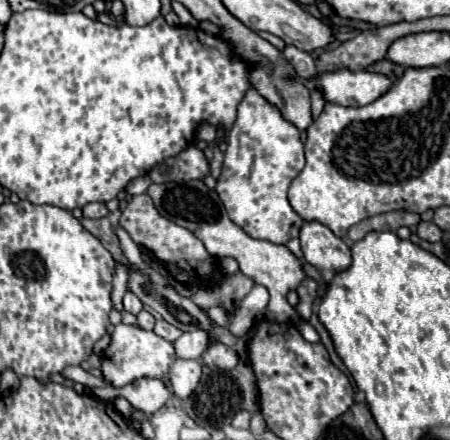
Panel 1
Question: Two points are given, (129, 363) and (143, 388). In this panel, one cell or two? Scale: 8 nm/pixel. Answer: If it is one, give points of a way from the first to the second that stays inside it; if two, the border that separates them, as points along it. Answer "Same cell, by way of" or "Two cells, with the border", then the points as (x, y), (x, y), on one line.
Two cells, with the border (108, 384), (116, 388), (122, 388), (127, 387), (130, 383), (133, 383), (138, 379), (142, 379), (142, 377), (161, 378)

